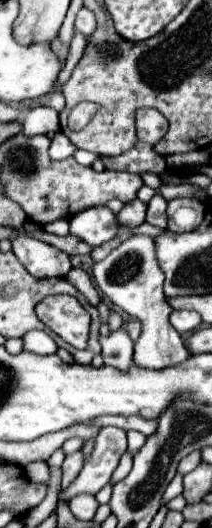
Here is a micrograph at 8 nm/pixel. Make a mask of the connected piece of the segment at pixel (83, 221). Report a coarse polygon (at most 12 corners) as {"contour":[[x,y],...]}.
{"contour":[[104,208],[68,220],[70,234],[90,246],[116,236],[118,220]]}

